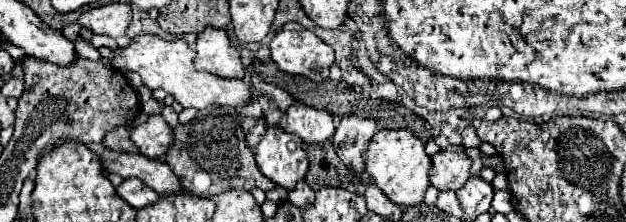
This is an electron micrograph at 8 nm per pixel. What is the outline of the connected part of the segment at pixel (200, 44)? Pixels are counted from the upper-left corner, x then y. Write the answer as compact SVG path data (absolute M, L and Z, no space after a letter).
M205 28L197 36L195 50L197 50L195 58L197 70L205 70L221 78L237 78L237 80L243 78L245 70L239 52L229 44L225 30Z

